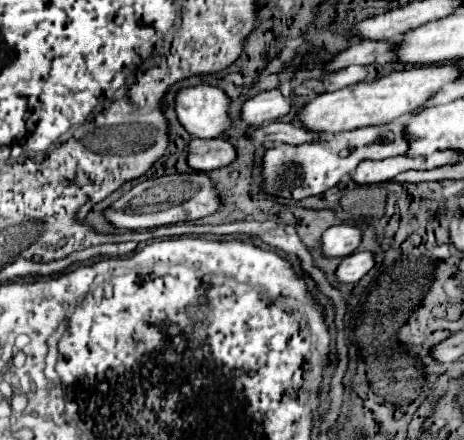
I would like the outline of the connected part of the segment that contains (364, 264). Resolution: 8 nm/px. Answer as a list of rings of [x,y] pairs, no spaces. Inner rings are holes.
[[[354,252],[338,264],[334,276],[338,282],[356,284],[372,266],[374,266],[374,256],[370,252]]]

